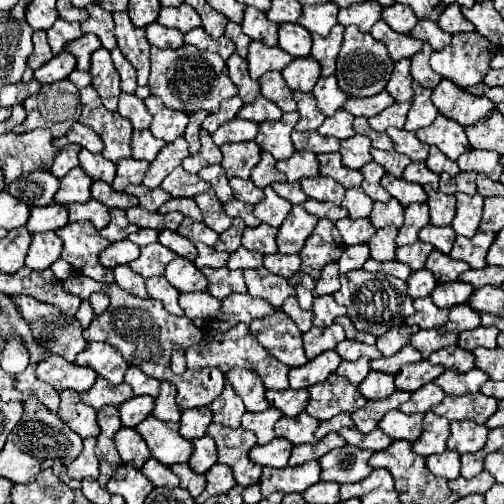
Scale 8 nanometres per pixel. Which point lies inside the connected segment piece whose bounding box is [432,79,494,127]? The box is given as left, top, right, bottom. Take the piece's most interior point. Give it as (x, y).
(457, 104)

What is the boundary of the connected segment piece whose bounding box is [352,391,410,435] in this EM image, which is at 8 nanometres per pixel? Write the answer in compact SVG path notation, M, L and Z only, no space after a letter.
M394 391L392 397L378 399L378 401L368 401L362 409L358 409L358 411L352 413L352 421L354 421L356 429L366 435L366 433L370 433L370 431L374 431L378 427L380 419L388 411L398 409L408 399L410 399L410 393L406 393L406 391Z

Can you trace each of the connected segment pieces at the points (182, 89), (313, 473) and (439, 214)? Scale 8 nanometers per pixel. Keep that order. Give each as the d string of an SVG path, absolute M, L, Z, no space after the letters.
M182 45L178 49L150 49L150 91L160 97L164 105L184 111L192 115L194 111L206 109L208 113L216 113L224 99L234 97L238 91L228 77L228 69L224 59L212 51L200 51L192 45Z
M308 461L304 465L284 467L284 469L264 467L262 477L260 477L260 489L262 489L264 497L268 497L274 491L304 493L310 485L314 485L318 481L320 481L318 461Z
M426 189L428 205L430 205L430 223L432 225L450 225L456 213L456 197L446 195L434 189Z

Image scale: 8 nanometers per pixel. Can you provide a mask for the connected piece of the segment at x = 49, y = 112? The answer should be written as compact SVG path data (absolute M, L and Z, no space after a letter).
M68 79L42 85L42 89L24 101L28 113L26 121L18 125L16 133L34 129L50 129L54 137L66 133L80 117L80 95L78 87Z

